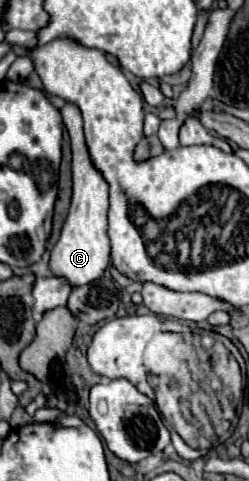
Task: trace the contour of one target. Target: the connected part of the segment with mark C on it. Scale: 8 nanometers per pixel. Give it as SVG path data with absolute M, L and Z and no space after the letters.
M65 104L61 108L63 124L71 138L73 152L73 200L69 206L69 214L65 218L61 236L51 250L49 258L49 274L57 278L65 278L73 288L85 286L93 280L99 280L109 266L109 238L107 238L107 182L99 178L99 172L91 166L91 158L87 158L87 146L83 142L83 120L75 106Z

